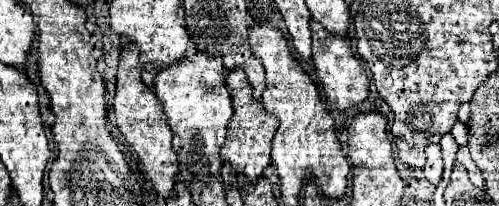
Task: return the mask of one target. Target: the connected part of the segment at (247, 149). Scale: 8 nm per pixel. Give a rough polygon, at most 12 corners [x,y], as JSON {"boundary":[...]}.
{"boundary":[[243,70],[226,75],[234,114],[222,160],[250,182],[270,164],[276,116]]}

